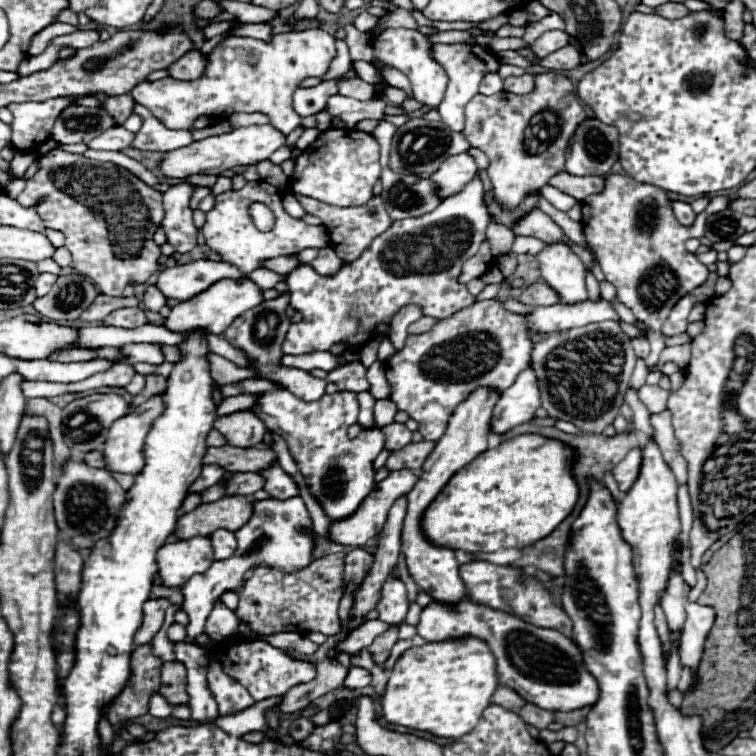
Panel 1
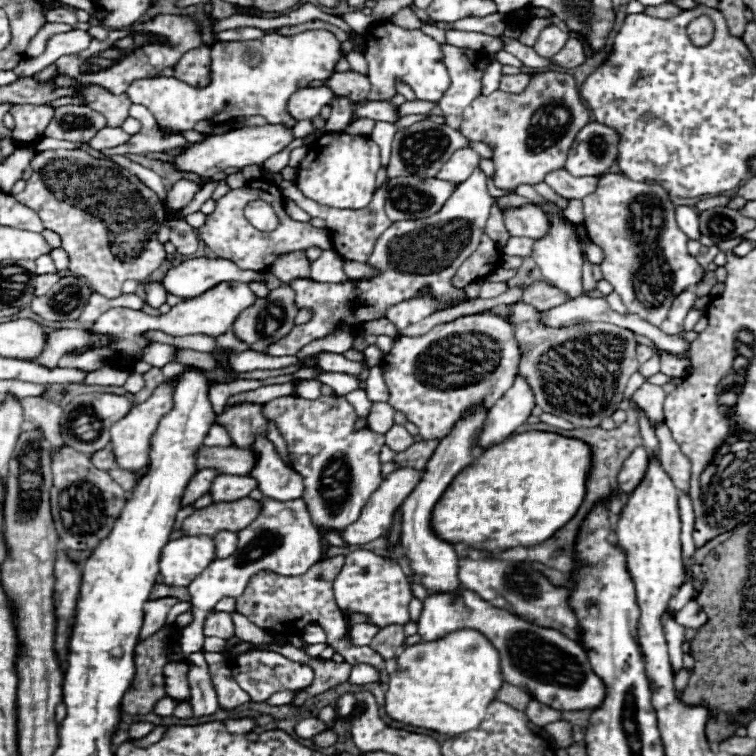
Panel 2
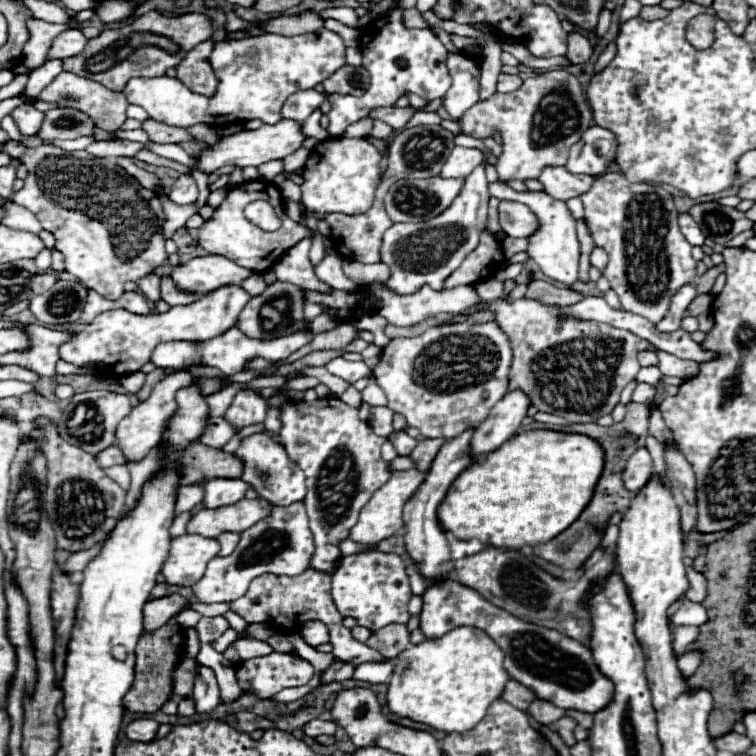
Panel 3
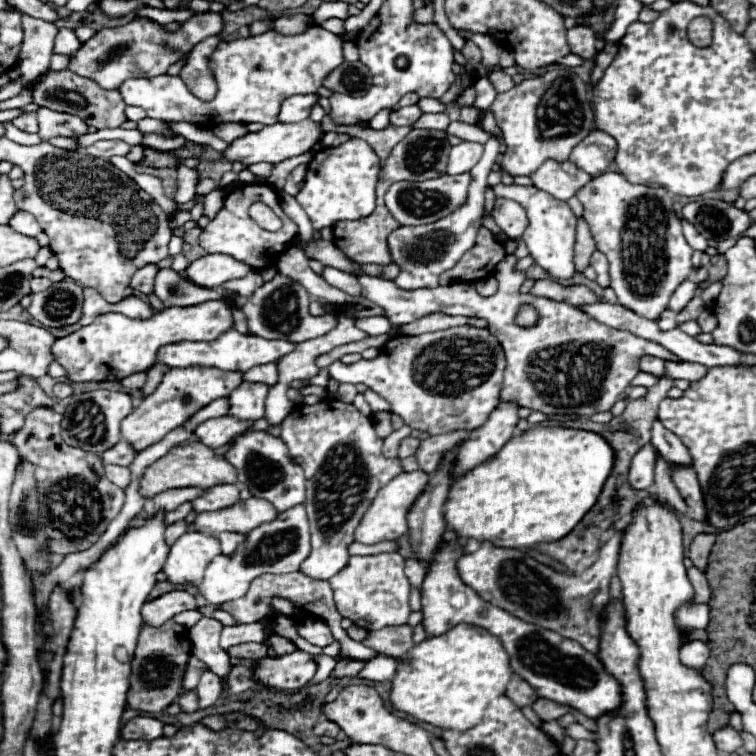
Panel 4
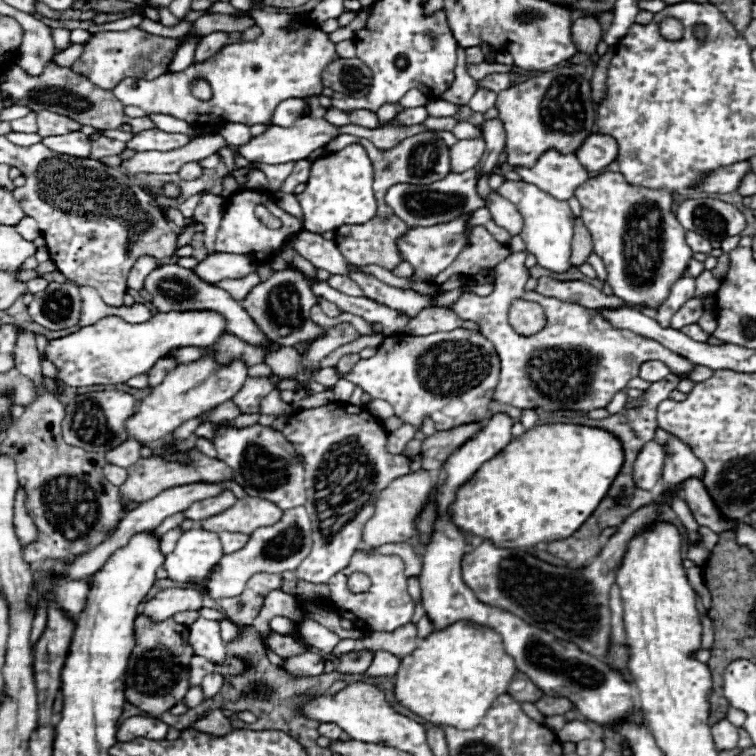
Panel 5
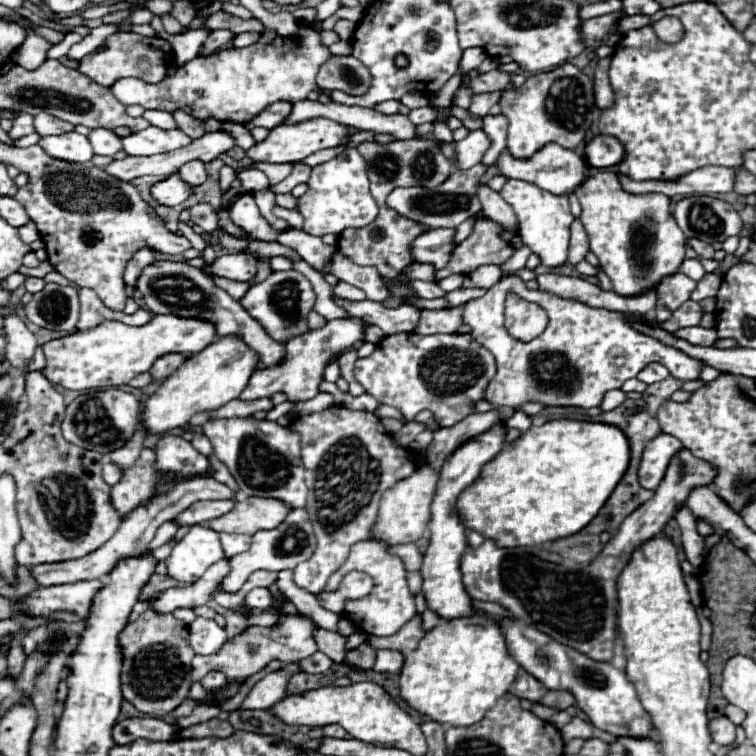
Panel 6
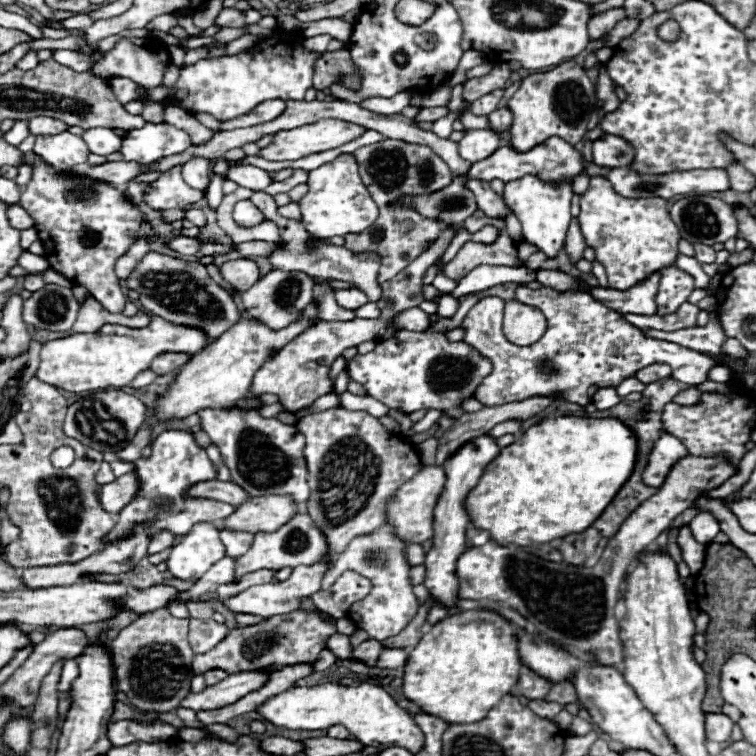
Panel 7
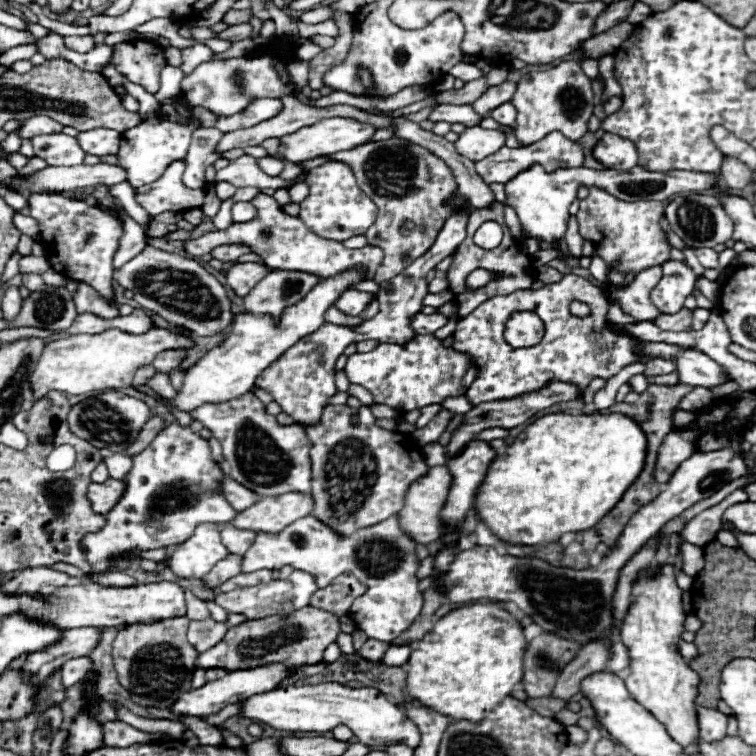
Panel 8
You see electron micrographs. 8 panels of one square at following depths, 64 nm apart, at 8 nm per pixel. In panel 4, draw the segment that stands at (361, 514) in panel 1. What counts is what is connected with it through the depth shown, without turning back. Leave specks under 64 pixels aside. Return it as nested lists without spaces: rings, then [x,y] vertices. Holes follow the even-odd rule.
[[[422,470],[402,472],[400,476],[390,480],[390,484],[386,484],[382,488],[382,492],[376,494],[374,504],[370,504],[366,516],[362,518],[362,524],[356,528],[356,542],[370,546],[370,544],[378,544],[378,542],[386,542],[386,540],[398,540],[398,538],[406,536],[408,534],[406,514],[414,506],[418,496],[424,492],[428,482],[430,482],[430,476],[426,476],[426,472],[422,472]]]

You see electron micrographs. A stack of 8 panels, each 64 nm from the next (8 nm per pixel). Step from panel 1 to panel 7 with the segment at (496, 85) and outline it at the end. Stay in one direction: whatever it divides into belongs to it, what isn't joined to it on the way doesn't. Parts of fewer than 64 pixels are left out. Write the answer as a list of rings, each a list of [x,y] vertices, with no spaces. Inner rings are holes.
[[[494,90],[494,92],[478,98],[476,102],[470,104],[470,112],[472,112],[474,116],[488,116],[490,112],[494,112],[494,110],[500,106],[500,102],[502,102],[502,98],[504,98],[504,92],[506,92],[506,90]]]

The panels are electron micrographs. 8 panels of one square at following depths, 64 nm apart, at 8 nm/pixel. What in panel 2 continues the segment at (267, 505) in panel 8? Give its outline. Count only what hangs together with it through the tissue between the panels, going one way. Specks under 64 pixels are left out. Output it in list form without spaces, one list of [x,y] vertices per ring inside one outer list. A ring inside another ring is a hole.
[[[252,498],[210,504],[208,508],[196,510],[182,524],[182,532],[186,536],[214,536],[220,530],[240,532],[258,518],[260,510],[262,510],[262,500],[252,500]]]

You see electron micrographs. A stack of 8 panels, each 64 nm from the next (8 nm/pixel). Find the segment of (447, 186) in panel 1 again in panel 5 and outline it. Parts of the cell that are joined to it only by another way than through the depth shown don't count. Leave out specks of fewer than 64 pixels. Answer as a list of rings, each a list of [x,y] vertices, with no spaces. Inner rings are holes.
[[[482,136],[470,140],[458,140],[454,146],[450,146],[452,172],[464,172],[474,168],[480,162],[484,150],[486,150],[486,142],[482,140]]]

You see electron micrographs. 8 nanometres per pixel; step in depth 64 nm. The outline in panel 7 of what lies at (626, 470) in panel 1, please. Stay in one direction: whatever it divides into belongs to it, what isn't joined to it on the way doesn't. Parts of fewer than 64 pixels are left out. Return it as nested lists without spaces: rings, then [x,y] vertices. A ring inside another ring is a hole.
[[[662,434],[654,444],[654,452],[650,454],[650,462],[644,470],[644,482],[658,488],[672,470],[672,464],[676,464],[682,456],[688,456],[688,450],[682,440],[670,434]]]

